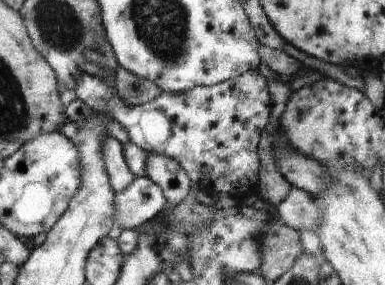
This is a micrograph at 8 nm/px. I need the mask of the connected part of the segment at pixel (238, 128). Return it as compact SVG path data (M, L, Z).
M258 70L245 72L243 75L212 86L197 86L181 93L162 91L161 95L141 105L128 104L117 95L115 89L101 78L85 72L85 75L80 77L80 85L76 89L76 94L81 101L87 103L87 107L90 107L92 111L104 112L113 121L120 123L126 131L129 141L137 147L148 153L161 152L174 159L185 170L192 187L197 187L199 191L201 190L200 187L209 187L211 169L213 169L213 175L215 173L217 173L217 177L223 175L223 181L227 179L227 183L231 179L229 175L233 175L233 181L239 179L239 183L243 183L241 167L243 169L255 169L255 191L257 191L257 185L260 185L260 181L257 181L257 173L260 173L259 167L261 165L259 165L260 157L255 155L255 145L259 143L259 139L261 139L263 131L272 117L272 97L268 90L268 81Z

